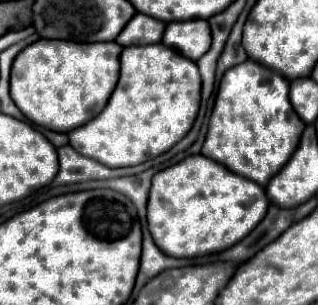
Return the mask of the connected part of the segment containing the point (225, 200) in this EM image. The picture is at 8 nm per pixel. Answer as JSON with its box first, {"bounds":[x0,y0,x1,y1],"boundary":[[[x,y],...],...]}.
{"bounds":[147,155,269,257],"boundary":[[[191,155],[181,163],[159,171],[153,177],[147,205],[147,221],[149,231],[163,253],[171,257],[203,257],[219,253],[247,237],[255,229],[255,225],[265,217],[267,207],[269,199],[265,195],[265,189],[259,187],[255,181],[229,171],[227,167],[207,159],[205,155]]]}

